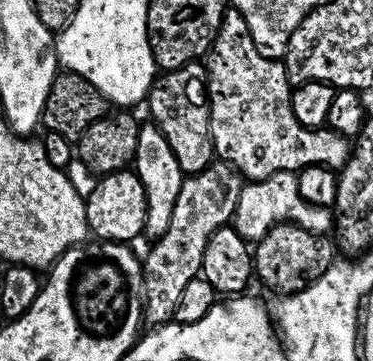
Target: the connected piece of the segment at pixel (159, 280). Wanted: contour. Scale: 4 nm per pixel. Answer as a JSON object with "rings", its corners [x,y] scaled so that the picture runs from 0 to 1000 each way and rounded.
{"rings":[[[571,443],[528,482],[507,482],[488,521],[477,521],[477,554],[466,554],[466,587],[456,598],[456,632],[405,673],[397,706],[383,706],[386,740],[386,875],[383,889],[416,909],[469,884],[477,831],[499,787],[539,767],[542,709],[563,654],[584,632],[614,623],[633,601],[638,543],[660,510],[643,474],[606,449]]]}

